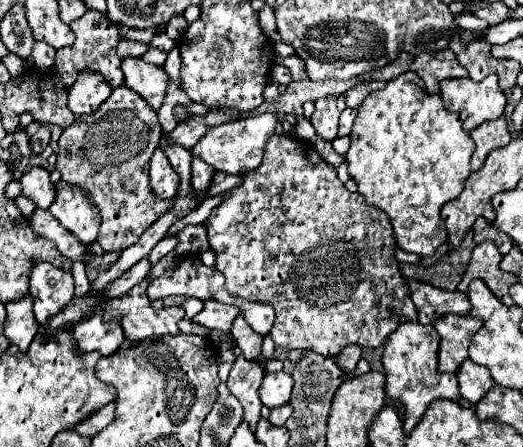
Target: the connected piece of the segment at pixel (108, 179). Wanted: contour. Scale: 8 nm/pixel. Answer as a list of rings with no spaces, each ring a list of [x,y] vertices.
[[[117,86],[93,114],[79,116],[59,138],[57,170],[61,180],[87,192],[87,200],[99,208],[101,230],[97,244],[105,252],[121,252],[139,240],[169,202],[155,200],[149,190],[147,164],[163,138],[157,112],[131,88]]]

